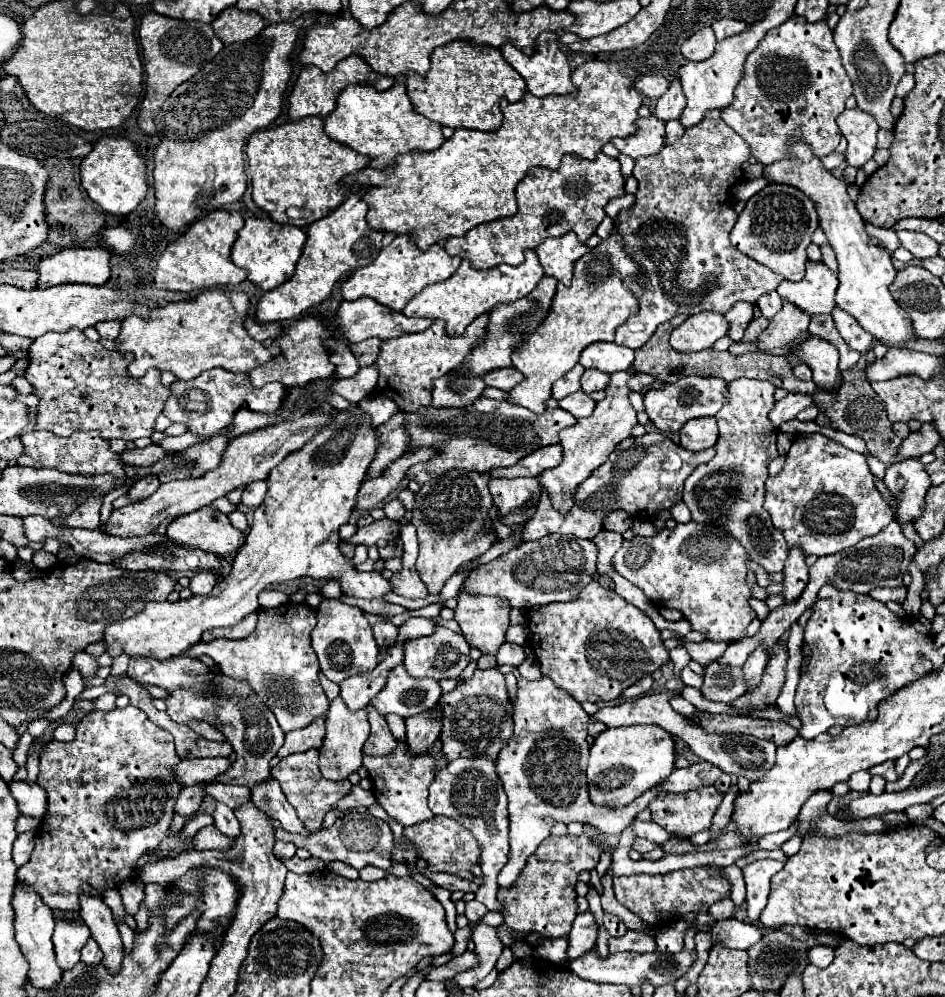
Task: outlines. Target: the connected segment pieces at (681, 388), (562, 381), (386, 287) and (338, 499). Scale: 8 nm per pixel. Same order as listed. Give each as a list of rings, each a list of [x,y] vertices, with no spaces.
[[[682,376],[678,382],[666,382],[660,390],[648,390],[644,394],[646,414],[660,432],[678,432],[688,420],[702,416],[716,416],[716,412],[728,402],[728,384],[700,384],[696,376]]]
[[[576,364],[576,366],[574,366],[572,370],[568,370],[562,378],[558,378],[558,380],[554,382],[554,386],[552,386],[552,396],[554,396],[556,400],[562,400],[564,396],[580,390],[580,376],[582,376],[582,372],[584,372],[584,368],[582,368],[580,364]]]
[[[398,234],[388,246],[380,250],[378,258],[372,264],[352,272],[352,276],[342,284],[342,296],[344,300],[358,300],[362,296],[372,296],[380,304],[400,312],[412,296],[422,292],[422,288],[450,278],[458,270],[460,262],[462,258],[450,256],[442,244],[432,244],[428,250],[420,250],[410,238],[410,234]]]
[[[354,404],[342,410],[332,422],[332,428],[324,428],[316,440],[308,442],[300,452],[292,452],[288,460],[282,460],[282,464],[268,474],[266,498],[254,510],[254,524],[246,536],[244,548],[232,562],[232,572],[206,596],[192,596],[176,604],[150,602],[140,614],[108,626],[102,634],[106,654],[110,658],[128,654],[154,660],[178,656],[200,642],[204,630],[232,626],[248,612],[258,610],[258,594],[268,584],[280,584],[300,576],[336,580],[344,596],[384,600],[384,596],[392,592],[390,580],[380,572],[356,570],[352,560],[342,554],[338,536],[338,528],[348,522],[356,506],[358,488],[376,448],[378,440],[370,418]]]

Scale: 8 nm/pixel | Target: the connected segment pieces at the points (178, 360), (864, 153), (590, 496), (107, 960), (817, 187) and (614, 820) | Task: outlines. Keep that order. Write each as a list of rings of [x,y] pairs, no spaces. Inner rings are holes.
[[[204,290],[192,300],[182,300],[182,302],[172,302],[166,304],[164,308],[152,310],[152,318],[144,320],[140,316],[130,316],[128,320],[122,322],[120,336],[116,338],[120,342],[120,352],[132,352],[134,360],[128,366],[128,374],[134,378],[140,378],[146,374],[148,368],[158,368],[158,370],[170,370],[176,374],[180,380],[192,380],[200,372],[210,370],[210,368],[224,368],[230,372],[250,372],[252,368],[280,356],[280,348],[276,340],[266,346],[262,342],[256,342],[254,338],[248,336],[244,318],[248,316],[250,310],[250,298],[244,292],[234,292],[234,290]]]
[[[860,108],[844,110],[838,118],[836,124],[844,138],[848,140],[846,148],[846,162],[850,166],[860,168],[866,160],[872,158],[876,150],[876,132],[878,124],[872,114],[862,112]]]
[[[648,432],[638,438],[630,436],[616,446],[612,456],[608,456],[608,460],[588,480],[584,480],[584,484],[580,484],[580,488],[576,490],[578,504],[570,514],[564,516],[552,510],[550,500],[544,494],[532,520],[528,520],[524,528],[524,540],[536,540],[552,532],[572,534],[576,538],[594,538],[602,530],[602,520],[608,512],[624,510],[632,518],[648,518],[660,510],[670,510],[680,502],[680,490],[684,480],[688,478],[688,472],[692,472],[696,464],[712,460],[714,454],[714,446],[698,452],[684,450],[680,444],[672,442],[660,432]]]
[[[82,894],[80,896],[80,918],[88,924],[92,938],[98,942],[100,950],[104,952],[102,964],[110,972],[118,972],[122,964],[122,940],[116,928],[112,910],[100,896]]]
[[[794,142],[790,150],[790,158],[766,166],[764,176],[770,182],[782,182],[800,188],[802,192],[806,192],[806,196],[814,200],[820,216],[820,228],[824,230],[838,260],[838,280],[840,280],[836,292],[838,308],[852,314],[866,332],[870,332],[876,340],[884,342],[886,346],[900,348],[902,342],[916,340],[918,336],[914,334],[908,312],[900,308],[900,304],[888,292],[888,286],[896,278],[892,256],[884,248],[870,242],[870,236],[864,230],[864,220],[846,192],[846,184],[842,180],[836,180],[820,164],[820,160],[812,154],[812,150],[804,142]]]
[[[524,678],[518,680],[514,734],[498,754],[500,780],[508,794],[510,812],[510,856],[508,864],[500,870],[498,886],[508,888],[514,884],[526,864],[526,858],[544,838],[550,836],[554,822],[582,822],[596,826],[604,834],[620,834],[636,818],[636,814],[648,808],[648,804],[660,794],[660,788],[650,788],[628,808],[594,808],[586,790],[588,720],[590,716],[582,710],[582,706],[550,678],[542,678],[538,682]]]

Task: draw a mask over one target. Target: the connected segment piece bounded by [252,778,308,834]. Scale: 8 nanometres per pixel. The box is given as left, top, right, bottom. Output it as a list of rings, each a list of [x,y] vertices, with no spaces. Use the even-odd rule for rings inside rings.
[[[266,778],[264,782],[252,786],[252,800],[260,812],[264,812],[268,818],[274,818],[286,828],[288,832],[298,832],[298,834],[308,834],[304,826],[300,824],[294,808],[288,804],[286,796],[280,790],[278,780]]]

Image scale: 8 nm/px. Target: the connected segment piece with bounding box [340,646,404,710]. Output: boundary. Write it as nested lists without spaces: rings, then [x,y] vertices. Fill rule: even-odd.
[[[392,646],[386,654],[384,660],[370,672],[356,674],[340,684],[340,696],[346,702],[350,710],[360,710],[368,706],[368,702],[384,688],[388,672],[402,664],[404,660],[404,648],[402,646]]]

